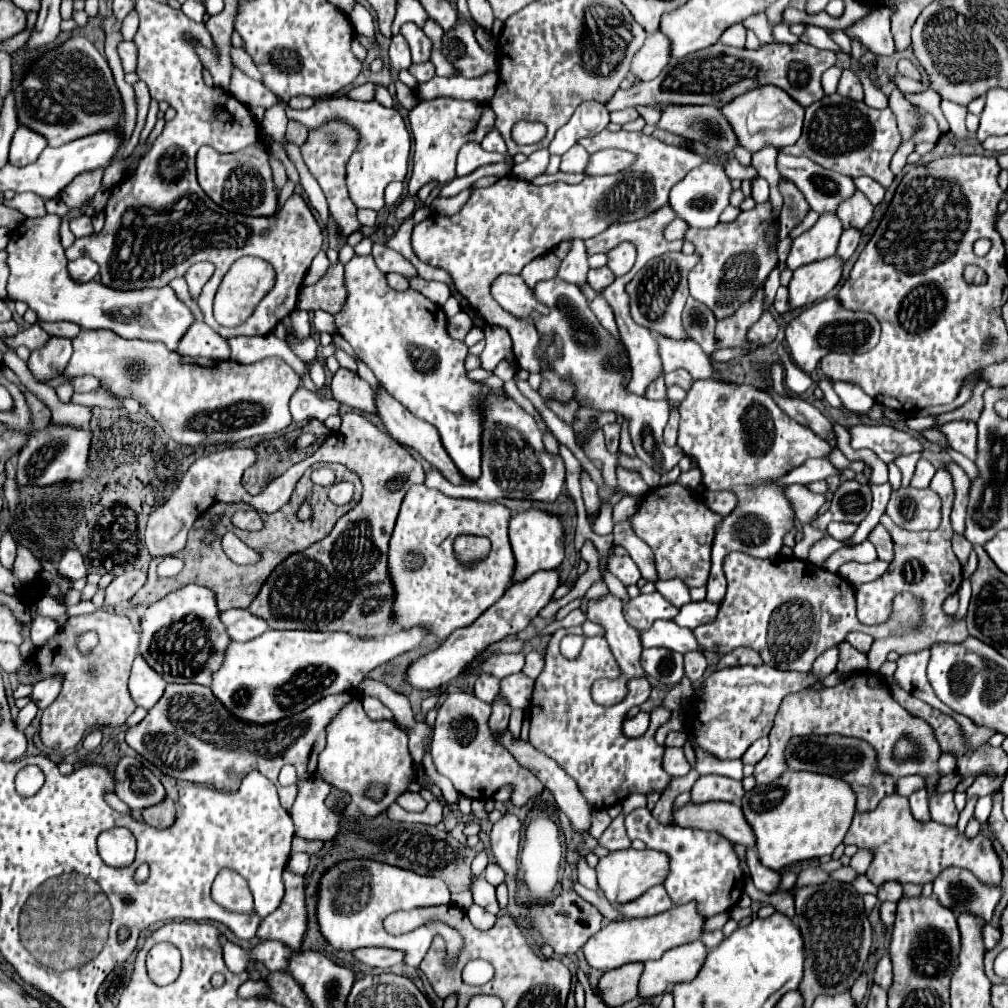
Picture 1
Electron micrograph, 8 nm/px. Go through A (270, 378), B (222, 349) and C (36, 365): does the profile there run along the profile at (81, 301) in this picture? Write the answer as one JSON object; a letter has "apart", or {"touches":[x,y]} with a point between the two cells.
{"A":{"touches":[131,338]},"B":{"touches":[182,334]},"C":{"touches":[42,346]}}

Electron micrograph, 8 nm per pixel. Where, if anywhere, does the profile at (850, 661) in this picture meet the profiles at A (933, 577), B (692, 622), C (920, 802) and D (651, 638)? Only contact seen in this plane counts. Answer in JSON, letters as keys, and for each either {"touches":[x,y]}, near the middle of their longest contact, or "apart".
{"A":{"touches":[867,661]},"B":"apart","C":"apart","D":"apart"}

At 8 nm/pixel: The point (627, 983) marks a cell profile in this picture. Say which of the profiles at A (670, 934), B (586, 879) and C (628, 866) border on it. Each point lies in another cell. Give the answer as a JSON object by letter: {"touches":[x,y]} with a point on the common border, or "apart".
{"A":{"touches":[624,964]},"B":"apart","C":"apart"}

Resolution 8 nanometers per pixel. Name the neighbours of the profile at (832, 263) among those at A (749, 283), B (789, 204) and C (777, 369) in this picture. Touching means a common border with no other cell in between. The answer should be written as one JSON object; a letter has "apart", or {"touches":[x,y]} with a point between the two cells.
{"A":"apart","B":"apart","C":"apart"}

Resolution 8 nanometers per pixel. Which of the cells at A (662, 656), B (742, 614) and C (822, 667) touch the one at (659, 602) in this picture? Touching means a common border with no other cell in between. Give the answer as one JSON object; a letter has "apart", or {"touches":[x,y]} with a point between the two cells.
{"A":"apart","B":"apart","C":"apart"}

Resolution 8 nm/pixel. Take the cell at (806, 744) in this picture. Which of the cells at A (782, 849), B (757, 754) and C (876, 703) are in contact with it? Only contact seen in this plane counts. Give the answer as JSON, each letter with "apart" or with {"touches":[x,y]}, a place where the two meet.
{"A":{"touches":[834,777]},"B":"apart","C":{"touches":[840,735]}}

